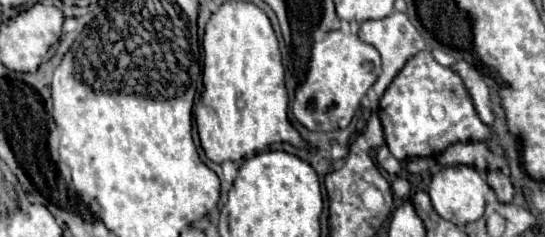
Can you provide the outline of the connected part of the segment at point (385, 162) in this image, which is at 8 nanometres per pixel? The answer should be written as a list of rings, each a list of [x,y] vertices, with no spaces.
[[[382,145],[380,149],[378,149],[378,155],[376,155],[376,161],[378,161],[378,165],[384,169],[384,171],[388,171],[390,175],[398,175],[400,173],[400,163],[390,155],[390,151],[388,151],[388,147],[386,145]]]

